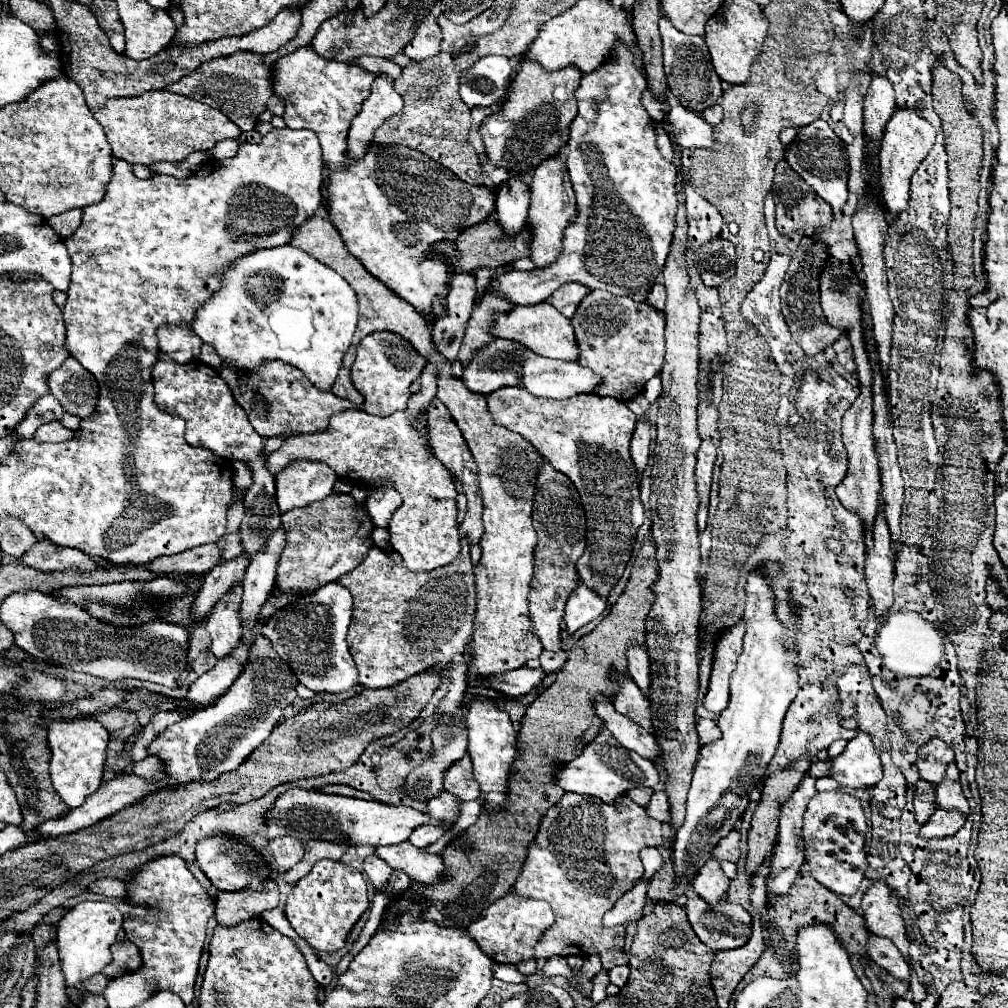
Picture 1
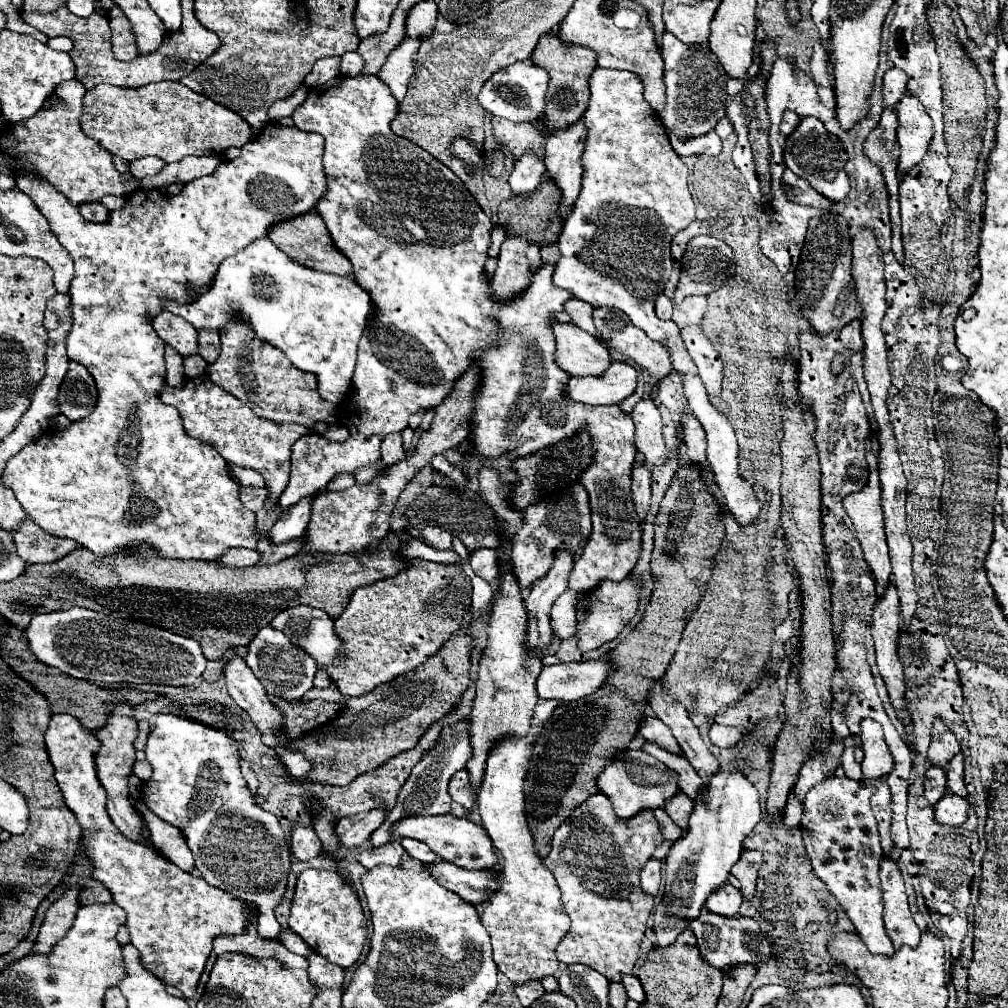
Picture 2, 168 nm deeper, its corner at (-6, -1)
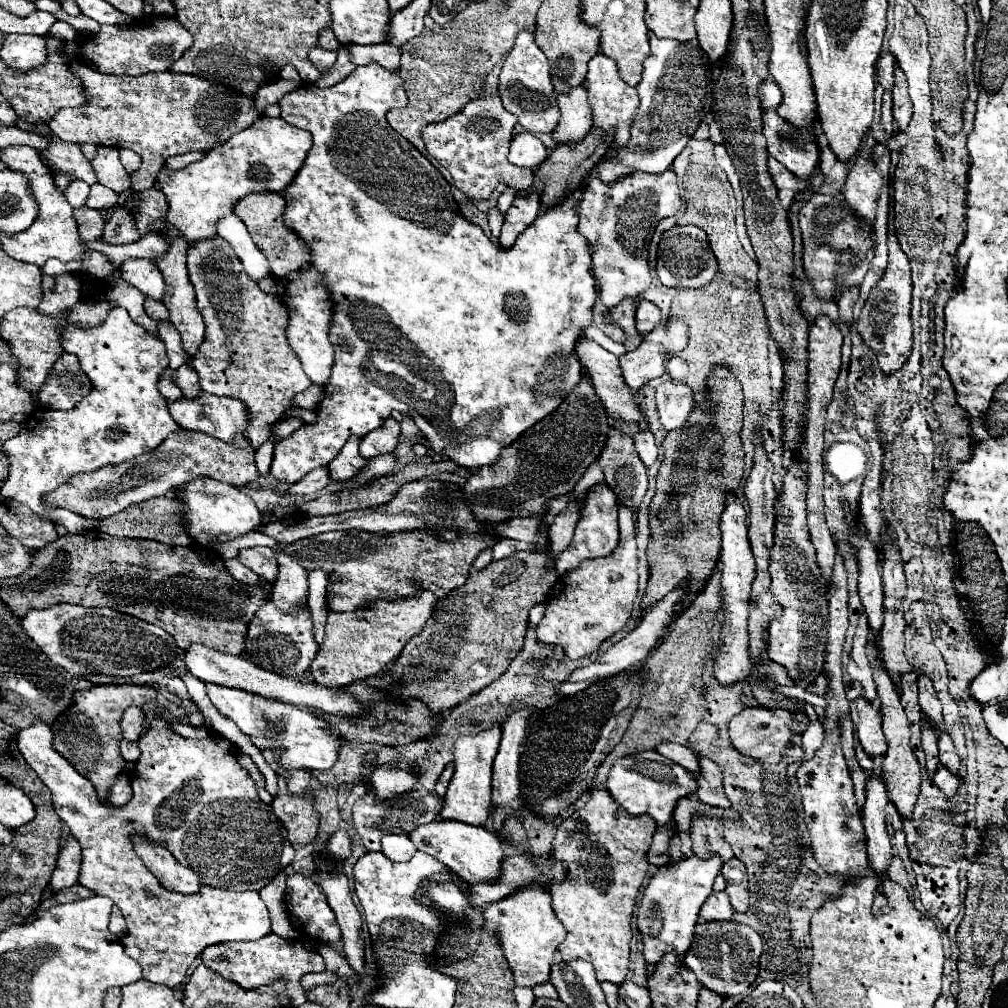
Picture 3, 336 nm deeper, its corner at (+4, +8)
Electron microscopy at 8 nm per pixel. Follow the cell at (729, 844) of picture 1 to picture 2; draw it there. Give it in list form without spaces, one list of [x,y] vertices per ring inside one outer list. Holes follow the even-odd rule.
[[[743,851],[739,861],[733,865],[731,875],[739,879],[741,883],[741,895],[743,899],[753,899],[755,895],[755,881],[757,881],[757,871],[761,865],[761,855],[759,851]]]

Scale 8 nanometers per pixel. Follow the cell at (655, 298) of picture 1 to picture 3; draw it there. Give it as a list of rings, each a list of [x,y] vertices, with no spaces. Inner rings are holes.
[[[641,300],[639,308],[637,308],[635,320],[637,320],[639,334],[647,334],[647,332],[651,332],[653,328],[659,326],[659,322],[661,322],[661,310],[653,302]]]

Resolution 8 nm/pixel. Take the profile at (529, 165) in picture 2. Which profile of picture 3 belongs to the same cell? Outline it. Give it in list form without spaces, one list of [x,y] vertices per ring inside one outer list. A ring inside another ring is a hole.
[[[523,132],[523,134],[513,136],[511,150],[509,150],[507,158],[515,166],[535,168],[547,158],[547,150],[537,136],[533,136],[531,132]]]

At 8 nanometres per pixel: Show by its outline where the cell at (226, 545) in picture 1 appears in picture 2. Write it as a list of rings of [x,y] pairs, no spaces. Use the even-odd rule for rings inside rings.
[[[241,487],[241,501],[245,507],[259,511],[265,505],[267,491],[265,489],[255,489],[255,487]]]

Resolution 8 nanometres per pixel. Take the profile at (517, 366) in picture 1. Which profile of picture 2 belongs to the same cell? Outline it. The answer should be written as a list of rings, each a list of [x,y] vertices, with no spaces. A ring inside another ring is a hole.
[[[613,363],[601,377],[571,377],[567,393],[579,403],[589,405],[621,405],[635,389],[639,371],[625,363]]]

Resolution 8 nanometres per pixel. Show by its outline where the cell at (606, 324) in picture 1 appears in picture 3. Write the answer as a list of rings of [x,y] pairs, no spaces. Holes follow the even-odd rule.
[[[621,302],[621,306],[607,310],[605,322],[621,328],[629,336],[637,336],[639,332],[635,328],[635,310],[637,310],[637,302]]]

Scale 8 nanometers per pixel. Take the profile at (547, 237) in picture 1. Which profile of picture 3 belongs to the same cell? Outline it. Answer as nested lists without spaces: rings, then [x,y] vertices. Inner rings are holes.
[[[577,86],[567,94],[557,96],[559,122],[551,132],[555,144],[577,144],[591,130],[591,110],[585,86]]]

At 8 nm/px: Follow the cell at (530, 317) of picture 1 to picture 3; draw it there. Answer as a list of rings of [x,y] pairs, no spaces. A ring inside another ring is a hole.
[[[585,336],[577,340],[575,354],[579,358],[579,364],[585,368],[587,376],[591,378],[593,388],[595,388],[597,396],[601,398],[601,402],[605,404],[605,408],[609,410],[609,414],[615,420],[625,420],[629,424],[639,424],[641,418],[643,418],[643,414],[639,410],[639,394],[631,392],[631,390],[625,390],[625,382],[621,382],[621,370],[617,366],[617,356],[607,352],[603,346],[599,346],[597,342],[593,342],[593,340],[585,338]]]

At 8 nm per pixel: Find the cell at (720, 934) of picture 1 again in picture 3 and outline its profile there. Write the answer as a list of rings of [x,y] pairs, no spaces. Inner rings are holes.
[[[697,922],[693,944],[685,954],[685,964],[697,974],[699,982],[721,994],[735,996],[743,994],[759,976],[759,956],[763,952],[761,936],[739,922]]]

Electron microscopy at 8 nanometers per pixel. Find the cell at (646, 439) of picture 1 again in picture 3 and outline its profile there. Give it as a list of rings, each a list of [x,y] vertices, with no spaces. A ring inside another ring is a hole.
[[[619,506],[619,546],[611,556],[581,562],[581,568],[559,576],[549,598],[543,620],[537,624],[541,642],[557,644],[571,658],[583,658],[599,648],[603,640],[621,630],[631,616],[637,596],[637,546],[635,546],[635,514],[629,506]]]

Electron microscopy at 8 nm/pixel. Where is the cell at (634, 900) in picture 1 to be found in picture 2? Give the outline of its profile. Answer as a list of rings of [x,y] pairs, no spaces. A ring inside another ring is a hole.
[[[649,859],[641,871],[641,889],[649,895],[657,895],[661,883],[661,865],[663,863],[659,859]]]

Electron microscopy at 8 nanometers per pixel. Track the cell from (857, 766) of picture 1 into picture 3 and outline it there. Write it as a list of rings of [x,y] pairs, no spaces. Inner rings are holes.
[[[857,698],[855,706],[859,712],[857,736],[865,754],[869,758],[885,754],[885,736],[881,732],[881,712],[865,698]]]

